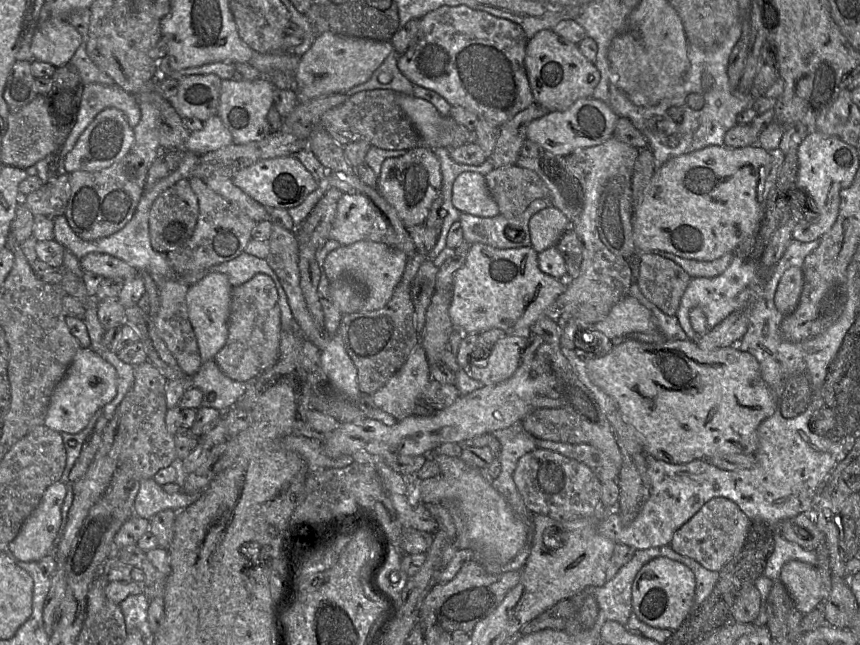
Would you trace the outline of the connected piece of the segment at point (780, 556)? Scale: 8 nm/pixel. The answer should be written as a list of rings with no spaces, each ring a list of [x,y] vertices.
[[[772,534],[774,551],[767,558],[766,567],[762,576],[772,582],[779,581],[783,566],[790,561],[800,561],[816,567],[818,560],[815,552],[807,551],[798,544],[784,539],[780,534]]]

